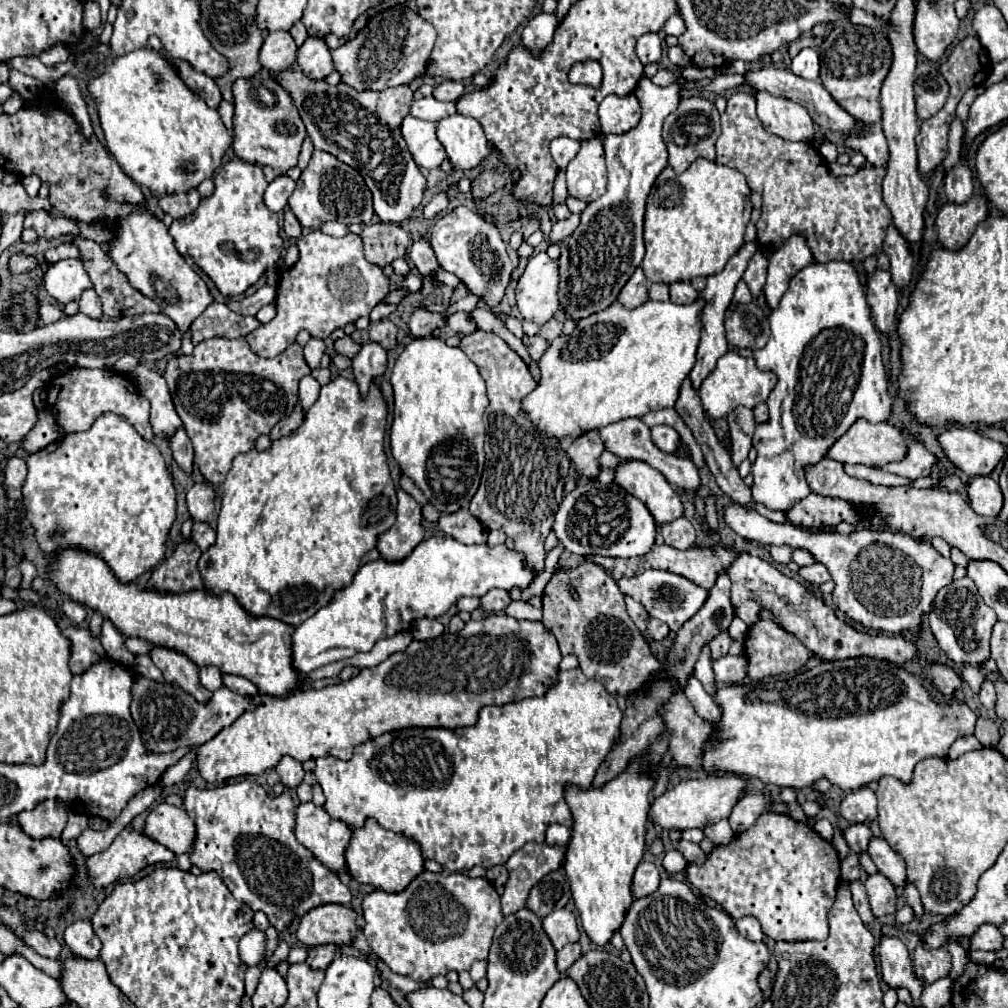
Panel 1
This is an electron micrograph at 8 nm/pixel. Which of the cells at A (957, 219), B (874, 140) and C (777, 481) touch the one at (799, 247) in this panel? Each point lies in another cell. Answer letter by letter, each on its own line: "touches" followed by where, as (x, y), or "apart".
A: apart
B: apart
C: touches (789, 284)

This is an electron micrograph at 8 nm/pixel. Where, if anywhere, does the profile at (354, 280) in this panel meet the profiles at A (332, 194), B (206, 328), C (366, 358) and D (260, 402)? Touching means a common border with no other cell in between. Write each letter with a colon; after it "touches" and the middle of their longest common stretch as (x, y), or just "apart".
A: touches (312, 229)
B: touches (251, 330)
C: apart
D: touches (265, 357)

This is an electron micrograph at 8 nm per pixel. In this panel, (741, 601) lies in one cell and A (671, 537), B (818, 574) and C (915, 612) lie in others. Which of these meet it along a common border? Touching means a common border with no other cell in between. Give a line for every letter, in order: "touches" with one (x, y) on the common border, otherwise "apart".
A: apart
B: touches (802, 580)
C: touches (882, 632)

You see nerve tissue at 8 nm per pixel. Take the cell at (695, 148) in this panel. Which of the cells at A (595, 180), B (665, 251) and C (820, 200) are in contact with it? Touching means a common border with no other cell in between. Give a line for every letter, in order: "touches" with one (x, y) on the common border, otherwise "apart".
A: apart
B: touches (690, 164)
C: touches (717, 137)

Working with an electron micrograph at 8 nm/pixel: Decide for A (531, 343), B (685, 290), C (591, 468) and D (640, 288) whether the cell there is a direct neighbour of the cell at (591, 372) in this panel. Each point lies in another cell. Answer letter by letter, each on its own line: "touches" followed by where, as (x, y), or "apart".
A: touches (543, 353)
B: touches (684, 304)
C: touches (582, 433)
D: touches (633, 307)

